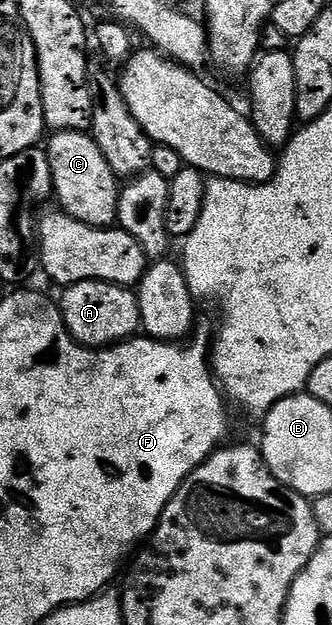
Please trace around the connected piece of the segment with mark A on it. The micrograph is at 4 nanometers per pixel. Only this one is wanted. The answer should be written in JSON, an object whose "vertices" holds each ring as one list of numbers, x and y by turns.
{"vertices":[[76,282,63,291,64,299,59,299,58,305,66,328,72,334,72,339,82,346,103,348,114,346,125,338,133,337,141,329,140,309,135,293,127,286,115,286,109,282]]}

